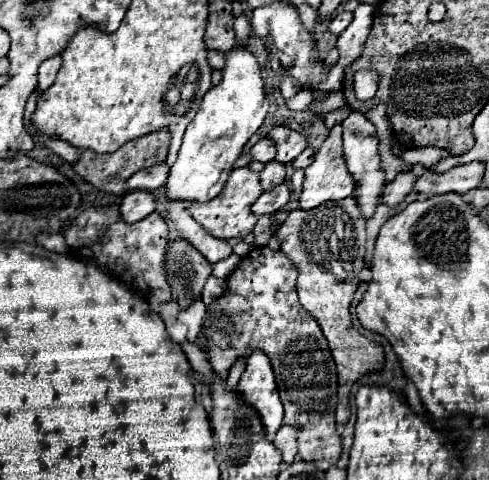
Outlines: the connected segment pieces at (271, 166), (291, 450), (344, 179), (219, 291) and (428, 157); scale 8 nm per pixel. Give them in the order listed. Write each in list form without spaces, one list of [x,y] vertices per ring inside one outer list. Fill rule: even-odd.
[[[276,160],[266,162],[264,168],[260,170],[260,182],[262,182],[264,190],[274,188],[276,184],[282,184],[284,178],[286,178],[286,168],[284,168],[284,164],[280,164]]]
[[[282,424],[280,430],[274,434],[272,442],[276,444],[276,448],[282,452],[282,458],[286,464],[292,464],[296,460],[296,454],[298,454],[298,446],[296,446],[296,434],[300,432],[300,428],[296,426],[288,426],[288,424]]]
[[[336,124],[330,130],[330,136],[322,144],[322,148],[316,152],[314,162],[306,168],[304,184],[302,184],[302,196],[300,196],[300,208],[310,210],[326,200],[342,200],[354,192],[354,178],[346,168],[344,156],[342,156],[342,126]]]
[[[210,276],[204,284],[204,292],[202,292],[202,300],[206,302],[206,306],[210,306],[212,302],[216,302],[218,298],[222,298],[228,290],[228,280],[218,280],[214,276]]]
[[[435,147],[410,148],[403,152],[403,160],[409,164],[422,164],[428,168],[450,155],[448,150]]]

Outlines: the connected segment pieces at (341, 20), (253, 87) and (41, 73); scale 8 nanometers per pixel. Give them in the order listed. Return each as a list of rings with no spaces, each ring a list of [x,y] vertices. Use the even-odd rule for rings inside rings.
[[[340,12],[338,16],[334,16],[330,22],[328,22],[328,30],[332,34],[340,34],[352,20],[348,20],[348,12]]]
[[[236,44],[224,58],[226,66],[222,68],[222,80],[204,94],[194,120],[186,128],[178,160],[170,168],[166,182],[166,194],[170,198],[206,202],[218,196],[242,146],[262,126],[268,114],[268,100],[256,56],[246,46]]]
[[[54,56],[54,58],[48,58],[40,64],[38,68],[38,90],[46,90],[52,82],[54,82],[54,76],[60,68],[60,56]]]

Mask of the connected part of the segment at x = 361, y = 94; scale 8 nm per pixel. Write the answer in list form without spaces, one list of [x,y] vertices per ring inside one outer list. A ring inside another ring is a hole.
[[[358,70],[354,74],[354,92],[358,100],[372,100],[378,88],[379,76],[372,70]]]

